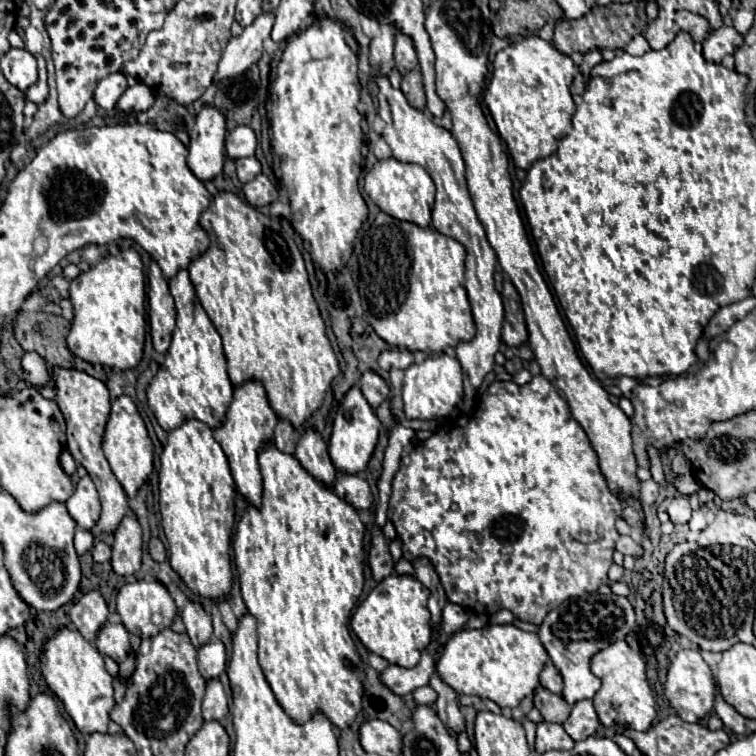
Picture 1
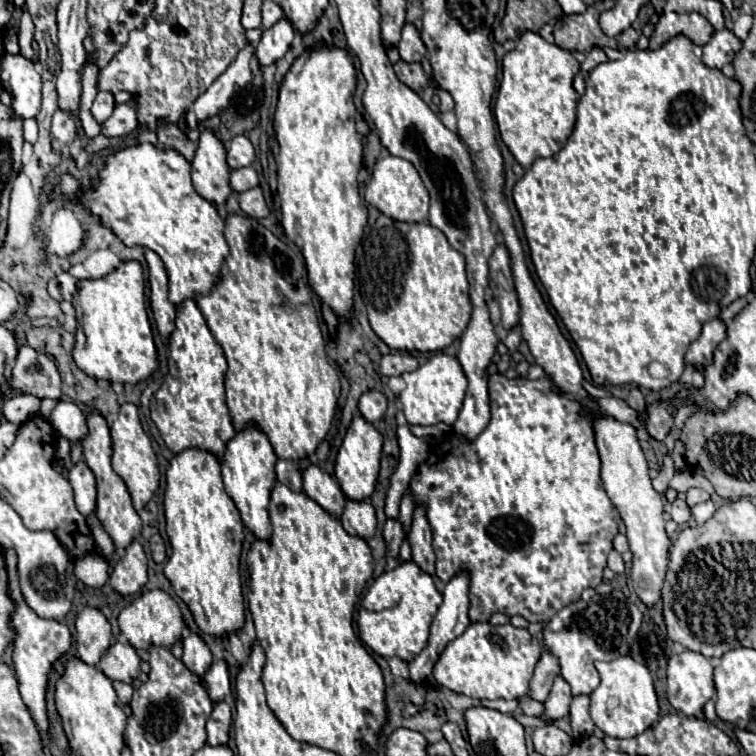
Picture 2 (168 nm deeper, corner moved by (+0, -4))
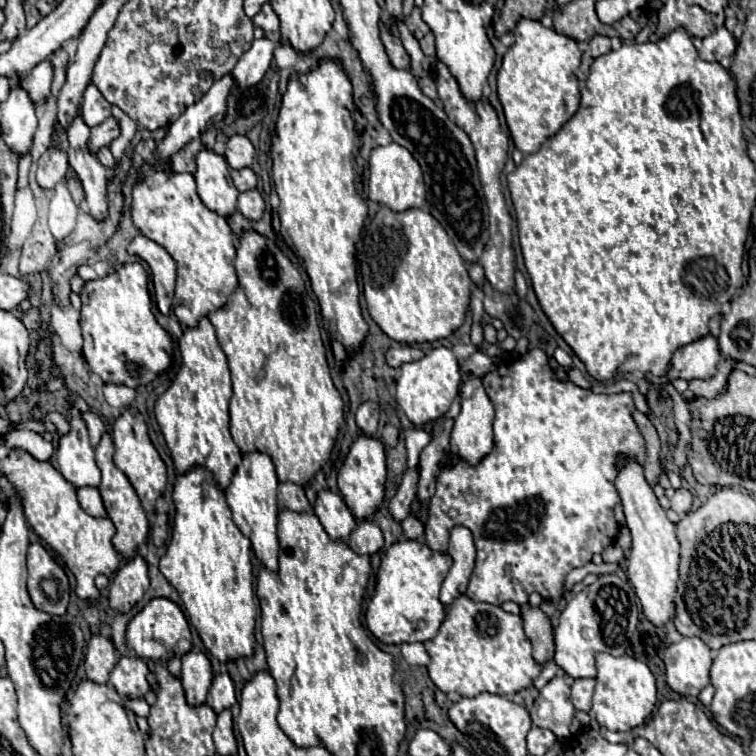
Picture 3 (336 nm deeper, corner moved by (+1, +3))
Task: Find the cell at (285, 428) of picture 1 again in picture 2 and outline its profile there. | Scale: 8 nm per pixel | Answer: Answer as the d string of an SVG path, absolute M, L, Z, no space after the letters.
M287 458L277 460L277 480L289 486L291 490L297 490L297 492L301 490L301 472L293 460L287 460Z

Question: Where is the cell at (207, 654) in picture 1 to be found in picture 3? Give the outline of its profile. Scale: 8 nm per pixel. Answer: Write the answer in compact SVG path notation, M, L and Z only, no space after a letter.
M228 673L216 675L212 681L212 687L208 691L208 701L210 707L214 709L214 713L230 709L236 703L236 689L234 689L234 681L230 679Z

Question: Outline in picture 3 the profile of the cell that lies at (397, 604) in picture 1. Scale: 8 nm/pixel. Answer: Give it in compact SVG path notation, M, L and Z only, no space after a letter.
M396 541L382 557L376 593L368 603L366 623L372 635L382 643L396 645L432 639L446 617L446 607L442 607L440 601L440 585L450 569L450 563L450 555L432 551L422 541Z

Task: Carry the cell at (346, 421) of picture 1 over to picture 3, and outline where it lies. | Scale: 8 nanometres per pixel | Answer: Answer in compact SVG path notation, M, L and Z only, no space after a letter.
M360 435L352 447L344 465L338 473L338 489L344 503L350 507L356 519L370 519L384 501L384 485L386 485L386 459L384 459L384 445L378 439Z

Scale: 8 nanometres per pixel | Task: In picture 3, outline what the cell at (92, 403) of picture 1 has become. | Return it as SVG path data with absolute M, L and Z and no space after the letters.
M106 433L106 435L102 437L102 441L100 441L100 445L96 447L96 463L98 463L100 471L102 471L102 483L100 483L98 491L100 491L100 495L102 495L102 501L104 501L104 507L106 507L108 517L110 517L110 519L114 521L114 525L116 525L116 535L114 535L114 539L112 539L114 549L116 549L120 555L124 555L124 557L134 557L134 555L138 553L138 547L148 539L148 529L150 529L150 525L148 525L146 513L144 513L144 509L142 509L142 505L140 505L140 499L138 499L134 487L130 485L128 477L114 465L112 455L114 455L114 443L112 443L110 435Z

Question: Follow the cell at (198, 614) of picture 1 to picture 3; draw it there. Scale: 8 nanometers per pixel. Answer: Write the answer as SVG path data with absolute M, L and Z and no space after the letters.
M190 651L182 657L182 687L190 703L206 703L206 695L212 683L212 667L204 653Z

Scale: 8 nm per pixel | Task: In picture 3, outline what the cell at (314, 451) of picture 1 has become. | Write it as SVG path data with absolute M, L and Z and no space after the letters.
M320 491L314 515L318 515L324 531L330 535L330 539L342 539L346 541L346 535L350 535L350 527L354 527L354 515L346 507L346 503L340 499L340 495L332 491Z

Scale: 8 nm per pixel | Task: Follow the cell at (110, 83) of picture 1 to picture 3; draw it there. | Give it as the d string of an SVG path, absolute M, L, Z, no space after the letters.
M88 85L88 89L84 91L82 105L80 105L80 113L82 113L84 123L88 127L100 125L102 121L106 121L112 115L110 109L112 109L112 105L102 97L102 93L94 85Z

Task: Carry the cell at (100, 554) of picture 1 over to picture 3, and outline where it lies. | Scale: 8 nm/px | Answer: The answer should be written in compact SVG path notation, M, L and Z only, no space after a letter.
M78 487L76 493L78 493L80 507L86 513L90 513L92 517L106 517L106 509L102 505L102 497L96 487Z

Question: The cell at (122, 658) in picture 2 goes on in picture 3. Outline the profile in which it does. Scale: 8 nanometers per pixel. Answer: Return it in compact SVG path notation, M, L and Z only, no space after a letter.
M122 657L110 673L108 683L118 691L118 695L122 695L122 699L144 699L144 695L150 691L146 675L148 667L142 659Z

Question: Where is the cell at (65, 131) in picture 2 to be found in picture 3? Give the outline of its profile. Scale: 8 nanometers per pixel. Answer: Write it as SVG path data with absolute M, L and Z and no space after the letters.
M62 131L58 135L58 143L54 147L48 147L48 151L38 161L36 181L42 189L54 189L64 179L68 171L66 151L68 151L68 139L66 133Z

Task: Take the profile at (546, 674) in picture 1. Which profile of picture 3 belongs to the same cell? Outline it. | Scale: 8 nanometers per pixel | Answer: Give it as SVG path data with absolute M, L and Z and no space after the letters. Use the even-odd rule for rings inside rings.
M556 675L546 687L540 689L540 697L534 703L532 723L542 729L550 729L558 741L568 741L570 723L574 719L574 705L570 701L570 687L566 681ZM536 711L536 713L534 713Z

